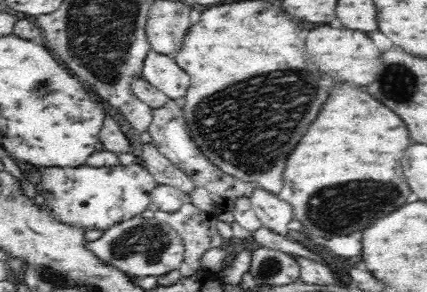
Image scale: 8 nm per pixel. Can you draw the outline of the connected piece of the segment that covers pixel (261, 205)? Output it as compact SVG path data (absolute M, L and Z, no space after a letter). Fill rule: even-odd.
M255 188L250 195L250 206L260 226L277 235L286 235L287 225L292 220L292 209L278 197Z

